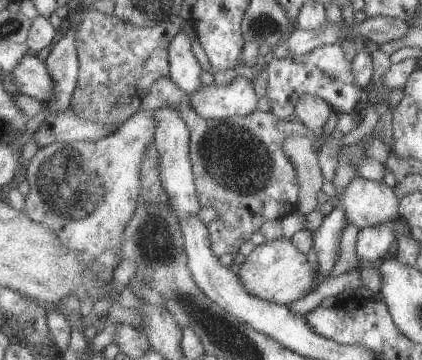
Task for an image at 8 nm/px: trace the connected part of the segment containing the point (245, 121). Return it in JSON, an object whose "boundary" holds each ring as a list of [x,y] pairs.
{"boundary":[[[170,77],[157,78],[149,88],[148,94],[142,97],[142,109],[161,109],[170,107],[186,124],[189,132],[189,159],[194,177],[197,199],[200,206],[210,207],[217,212],[217,217],[206,224],[209,232],[211,251],[219,257],[224,253],[237,254],[238,246],[246,242],[260,225],[271,218],[280,219],[296,210],[299,191],[296,171],[284,156],[282,141],[288,135],[308,137],[312,142],[321,136],[322,129],[314,132],[294,118],[280,120],[272,111],[254,111],[243,117],[226,117],[210,120],[199,117],[192,110],[189,96],[170,80]]]}

